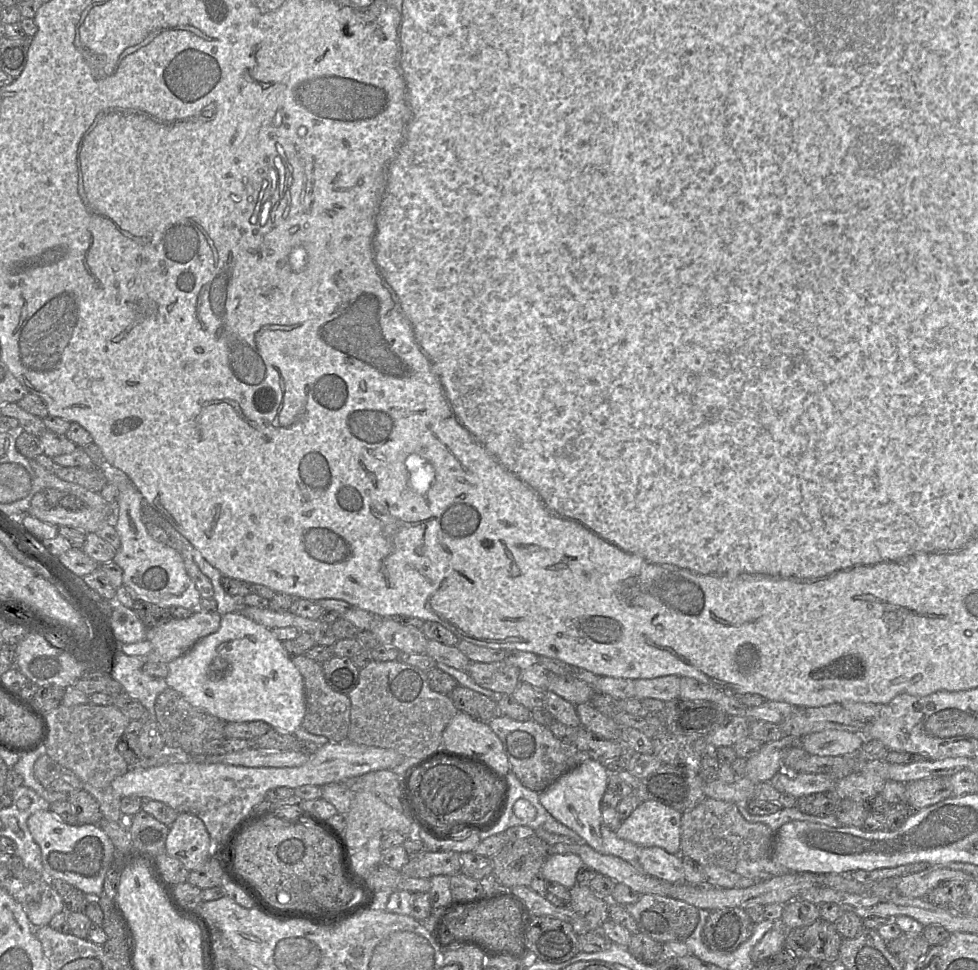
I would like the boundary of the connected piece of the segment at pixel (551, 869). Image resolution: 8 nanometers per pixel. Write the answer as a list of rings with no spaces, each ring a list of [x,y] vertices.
[[[553,854],[541,871],[545,881],[557,882],[571,889],[576,885],[577,872],[583,865],[581,858],[576,854]]]

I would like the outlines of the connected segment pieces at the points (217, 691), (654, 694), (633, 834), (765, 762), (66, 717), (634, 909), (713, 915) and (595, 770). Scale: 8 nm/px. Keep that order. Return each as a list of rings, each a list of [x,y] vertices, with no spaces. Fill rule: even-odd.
[[[239,611],[221,616],[219,629],[199,640],[187,653],[168,663],[168,687],[174,689],[193,707],[223,722],[263,721],[279,733],[294,734],[306,713],[304,680],[283,644],[271,629]]]
[[[675,675],[633,681],[635,698],[639,700],[649,698],[668,702],[680,696],[680,677]]]
[[[657,801],[640,802],[627,819],[621,822],[616,835],[639,847],[660,847],[669,854],[680,854],[682,813]]]
[[[785,735],[780,740],[765,743],[752,757],[747,759],[744,775],[754,783],[769,782],[783,769],[783,753],[789,747],[801,746],[801,738]]]
[[[91,703],[63,706],[47,712],[49,736],[45,753],[61,766],[73,771],[82,782],[82,789],[99,803],[102,819],[119,822],[122,817],[120,800],[112,789],[112,781],[130,768],[117,749],[130,719],[115,705],[101,706]]]
[[[645,894],[633,904],[624,906],[637,923],[638,931],[662,944],[685,942],[699,922],[699,909],[684,901],[661,895]]]
[[[745,909],[712,910],[703,928],[702,940],[711,951],[732,953],[751,937],[754,927]]]
[[[588,759],[563,774],[539,794],[539,801],[558,822],[576,832],[582,842],[602,853],[602,797],[607,787],[608,771],[604,764]]]

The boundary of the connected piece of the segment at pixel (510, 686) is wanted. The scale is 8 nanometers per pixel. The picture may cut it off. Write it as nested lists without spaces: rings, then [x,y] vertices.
[[[505,660],[491,663],[470,661],[466,672],[479,686],[499,695],[511,695],[521,683],[521,670]]]

